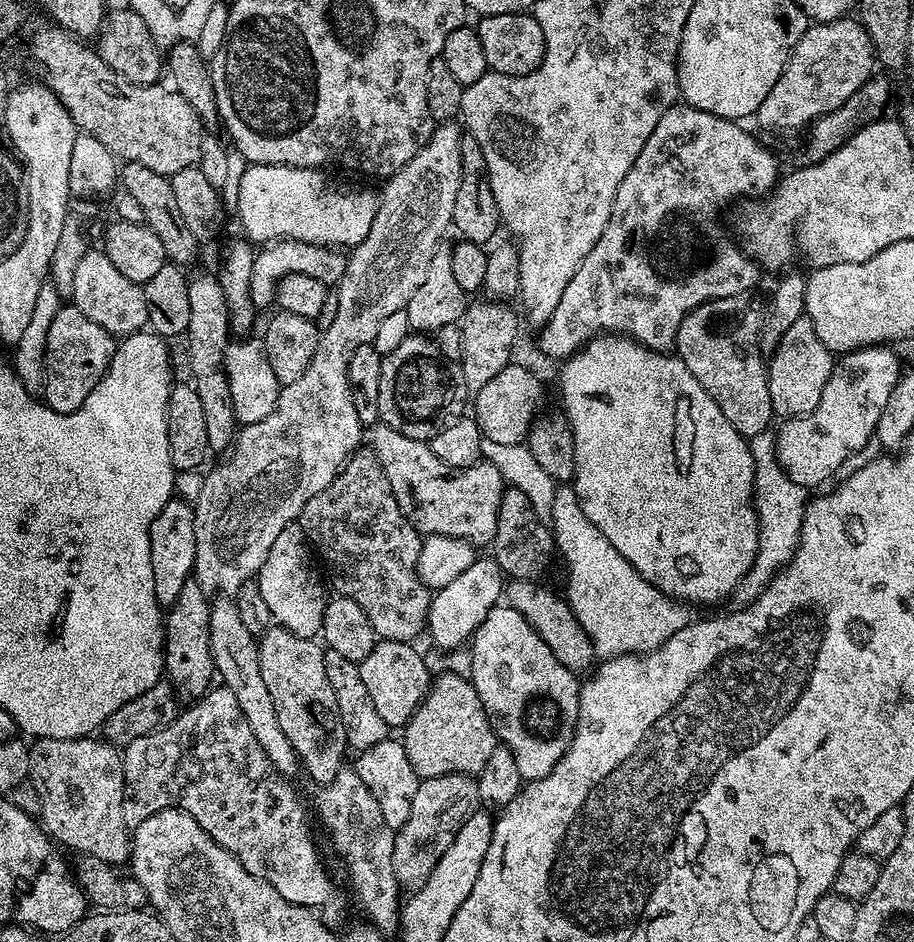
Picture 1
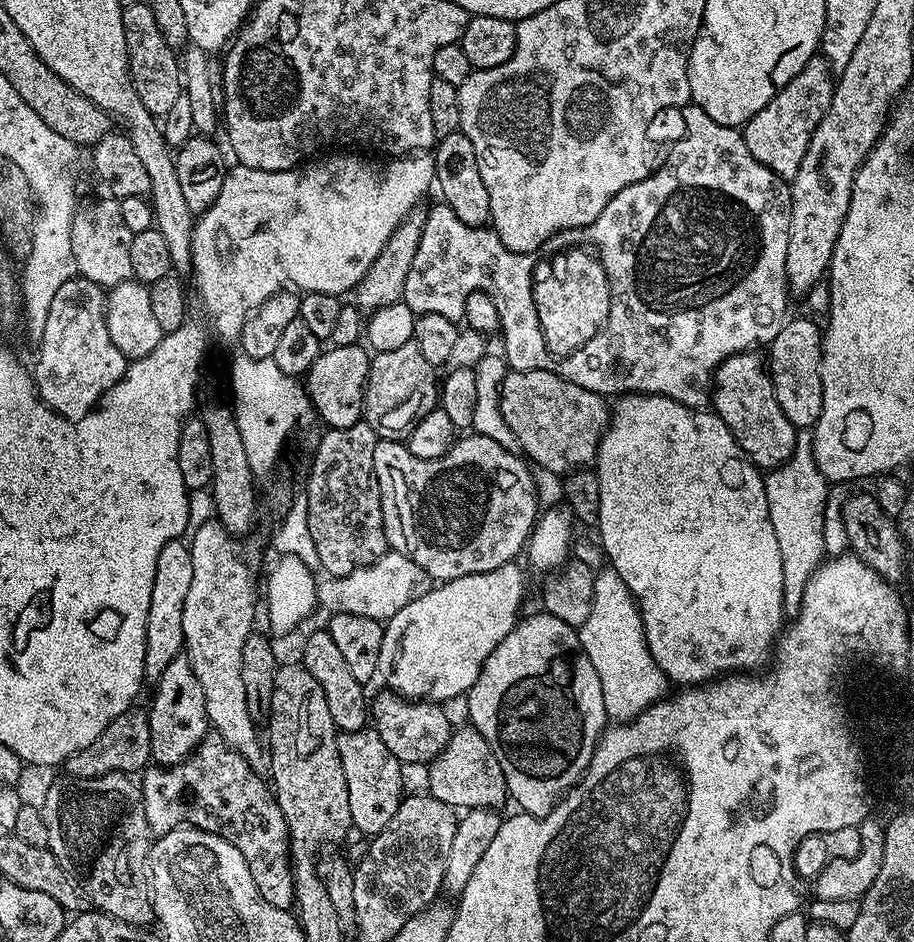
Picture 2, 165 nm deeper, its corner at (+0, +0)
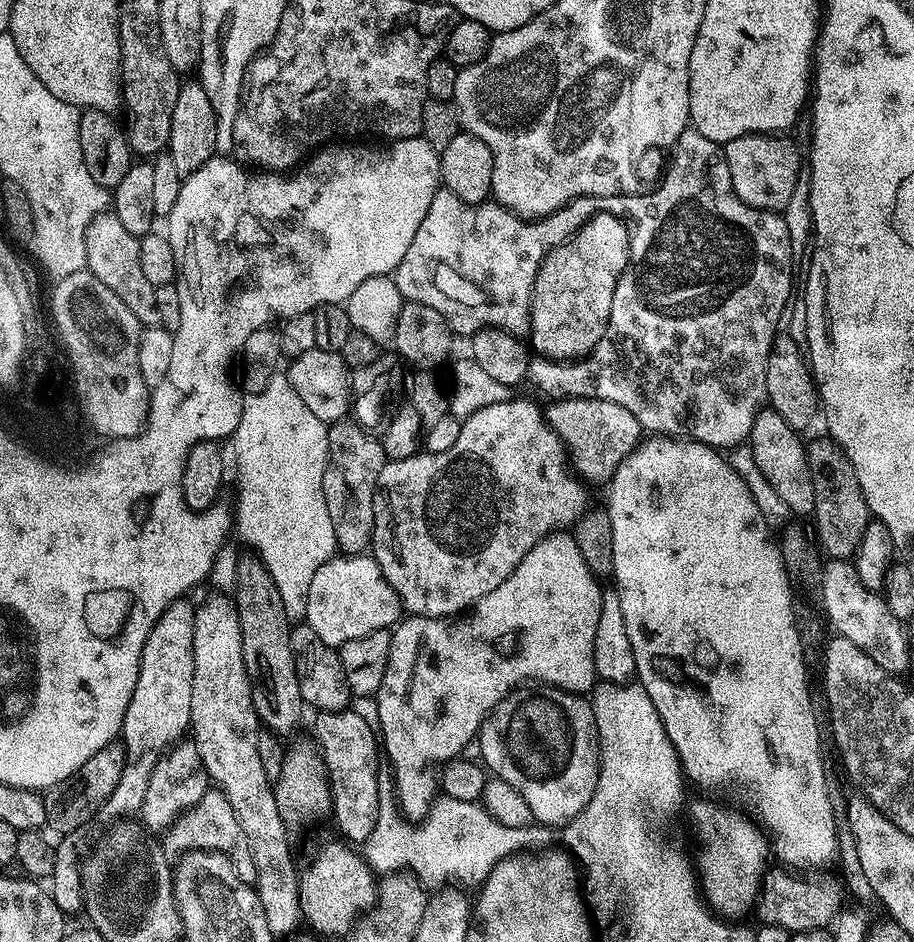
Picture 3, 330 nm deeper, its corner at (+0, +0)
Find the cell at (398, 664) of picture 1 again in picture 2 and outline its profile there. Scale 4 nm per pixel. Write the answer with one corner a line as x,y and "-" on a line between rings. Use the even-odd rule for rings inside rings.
383,690
370,700
370,720
377,734
386,742
390,754
400,760
401,765
421,764
427,766
446,746
454,729
443,713
441,705
431,699
409,700
399,696
395,690

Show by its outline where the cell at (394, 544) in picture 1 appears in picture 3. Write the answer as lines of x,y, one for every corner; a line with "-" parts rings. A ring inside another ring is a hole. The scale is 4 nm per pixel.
348,418
338,420
329,427
328,465
322,478
322,494
330,523
334,526
336,547
341,553
359,556
372,543
374,494
384,463
384,448
369,429

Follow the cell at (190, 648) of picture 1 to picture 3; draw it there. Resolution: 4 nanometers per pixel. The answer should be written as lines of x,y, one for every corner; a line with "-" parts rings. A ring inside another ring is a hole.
177,742
164,752
154,766
154,774
150,774
150,786
146,786
146,798
138,813
139,819
153,833
163,833
185,809
198,802
198,798
209,790
208,772
195,744

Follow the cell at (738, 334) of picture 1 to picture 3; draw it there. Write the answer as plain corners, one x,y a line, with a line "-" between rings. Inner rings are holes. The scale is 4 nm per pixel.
771,406
761,407
746,441
752,447
752,460
772,492
792,512
811,514
814,510
814,482
810,478
808,450
801,433
795,432

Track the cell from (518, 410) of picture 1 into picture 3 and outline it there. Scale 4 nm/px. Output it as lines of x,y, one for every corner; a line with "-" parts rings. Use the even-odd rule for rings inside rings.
570,398
552,400
546,408
546,419
552,433
560,439
570,457
570,468
581,481
589,485
607,485
614,470
640,443
642,429
638,418
618,406
618,402
606,402
602,398

